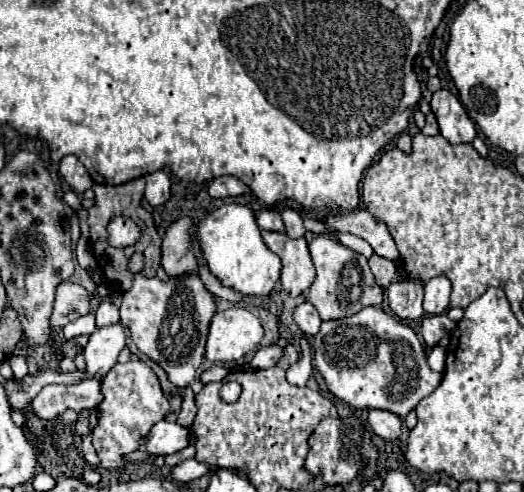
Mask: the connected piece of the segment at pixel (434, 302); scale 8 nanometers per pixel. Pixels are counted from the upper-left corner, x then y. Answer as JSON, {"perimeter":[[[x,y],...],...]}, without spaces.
{"perimeter":[[[435,276],[431,282],[425,284],[425,300],[423,308],[427,314],[441,314],[449,306],[449,294],[451,294],[451,282],[447,276]]]}

